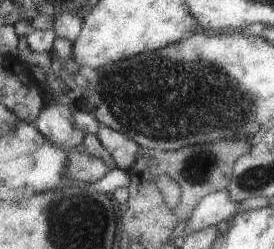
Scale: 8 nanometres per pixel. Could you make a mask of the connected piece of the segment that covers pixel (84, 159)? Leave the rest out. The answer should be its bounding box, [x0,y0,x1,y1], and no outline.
[66,150,111,184]

